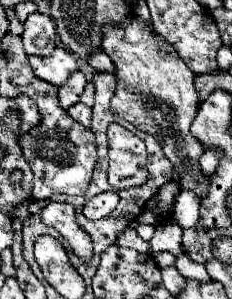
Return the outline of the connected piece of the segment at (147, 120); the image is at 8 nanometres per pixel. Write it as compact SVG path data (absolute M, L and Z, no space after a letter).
M130 16L124 24L106 24L102 28L100 48L116 66L116 92L110 104L112 114L152 134L162 144L166 158L174 164L174 176L180 178L182 188L204 198L210 188L210 180L202 180L198 166L204 146L190 134L190 124L200 108L192 84L194 74L188 72L188 66L174 52L172 44L162 40L162 36L158 36L140 16Z

